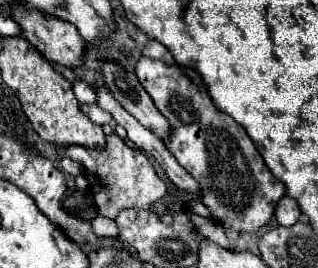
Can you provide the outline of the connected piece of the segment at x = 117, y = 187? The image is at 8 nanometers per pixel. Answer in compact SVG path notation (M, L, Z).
M117 134L107 136L107 144L101 150L87 150L83 146L69 146L63 150L65 156L71 156L85 166L85 176L89 180L89 188L95 194L95 202L99 214L107 218L115 218L123 208L151 208L165 194L165 182L157 176L149 158L135 148L129 148Z

